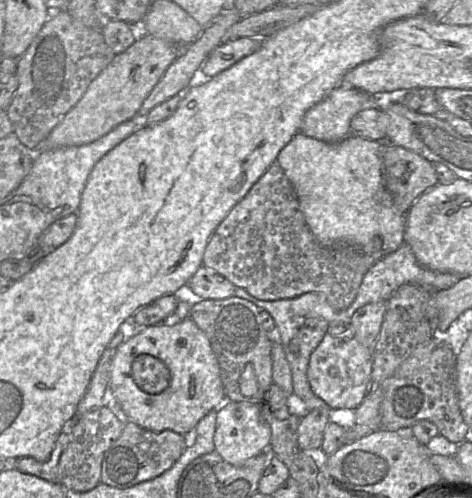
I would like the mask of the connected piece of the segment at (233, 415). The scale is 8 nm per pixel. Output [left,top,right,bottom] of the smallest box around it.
[214,401,271,466]

